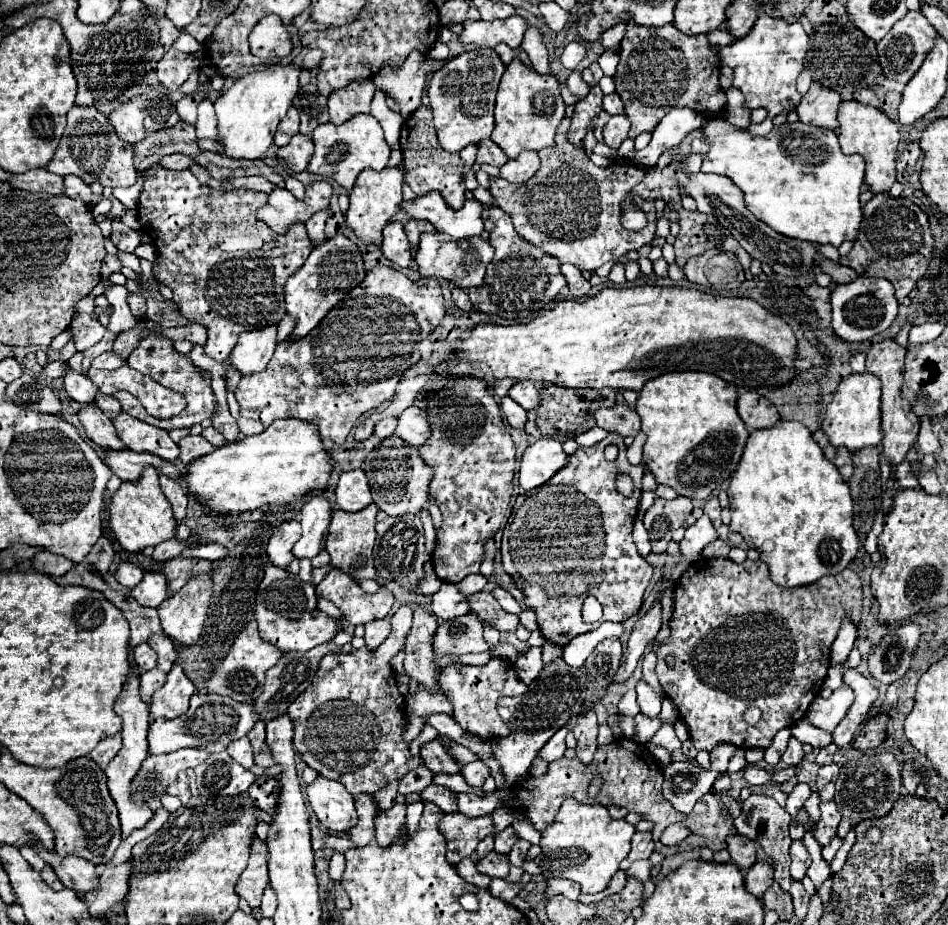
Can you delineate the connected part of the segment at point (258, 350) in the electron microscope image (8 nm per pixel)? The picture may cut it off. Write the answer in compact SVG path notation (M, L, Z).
M277 325L263 327L257 331L249 331L249 333L241 333L237 345L233 347L233 351L229 355L229 361L243 375L259 373L267 367L277 345L279 345Z

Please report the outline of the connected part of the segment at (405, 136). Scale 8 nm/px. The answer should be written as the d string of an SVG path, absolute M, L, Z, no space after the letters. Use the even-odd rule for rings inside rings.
M419 107L415 115L405 119L403 129L401 129L401 151L403 151L403 165L407 169L407 183L417 195L425 195L429 191L439 191L441 197L445 199L447 207L459 209L465 203L465 187L463 187L463 177L475 163L477 155L477 145L469 145L461 149L459 153L447 153L441 149L435 129L431 123L431 109L429 107Z

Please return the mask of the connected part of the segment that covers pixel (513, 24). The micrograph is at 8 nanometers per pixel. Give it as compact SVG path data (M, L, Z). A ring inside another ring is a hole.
M517 15L507 19L493 19L493 21L483 21L483 19L465 21L459 41L475 43L481 47L495 47L499 43L507 43L509 47L519 47L525 31L527 31L527 23Z

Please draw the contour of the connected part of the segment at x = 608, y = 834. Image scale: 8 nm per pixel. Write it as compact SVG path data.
M567 799L555 815L555 821L541 833L543 853L535 857L535 863L541 867L545 877L565 877L577 881L581 893L599 893L619 871L619 863L629 855L633 833L635 827L623 819L611 819L607 807Z

